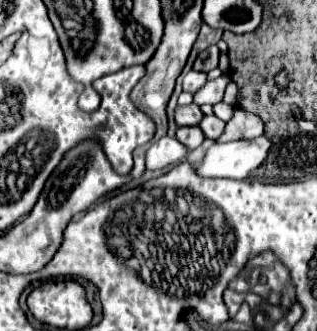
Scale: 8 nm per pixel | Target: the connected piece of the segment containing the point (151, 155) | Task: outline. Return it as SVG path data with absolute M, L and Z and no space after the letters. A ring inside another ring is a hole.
M161 137L159 143L155 143L147 151L147 169L163 169L167 165L179 163L181 159L185 159L185 155L187 151L185 147L181 147L181 143L177 143L177 139Z

